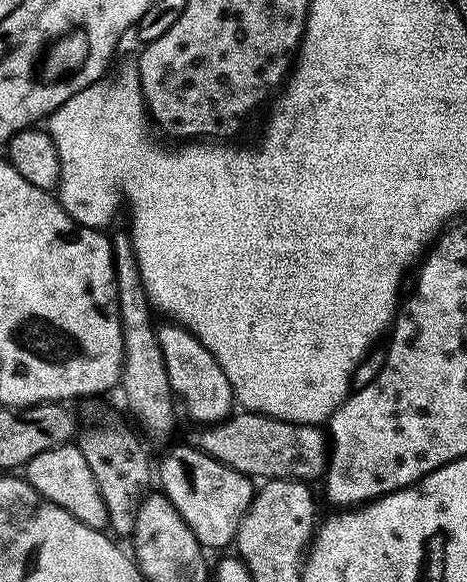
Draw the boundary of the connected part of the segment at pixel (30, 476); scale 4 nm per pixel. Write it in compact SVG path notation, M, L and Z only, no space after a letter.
M60 444L57 448L37 452L37 456L33 456L33 460L26 464L25 477L42 501L65 508L69 516L81 520L81 524L89 528L101 531L108 529L109 512L105 508L105 500L101 500L101 488L97 488L97 480L93 480L93 472L78 445Z

